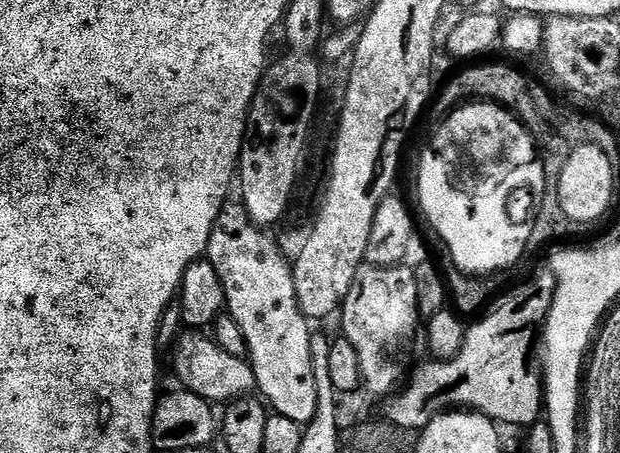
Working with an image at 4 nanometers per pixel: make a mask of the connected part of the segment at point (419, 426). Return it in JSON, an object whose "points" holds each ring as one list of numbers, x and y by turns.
{"points":[[549,275,523,282,518,289,511,290,498,303,494,313,486,312,484,316,477,319,482,321,477,321,474,325,470,324,466,328,465,342,460,355,452,357,450,361,430,360,429,365,418,364,412,370,407,384,400,390,402,393,397,401,397,418,395,418,397,428,402,431,408,429,420,431,427,428,441,414,450,411,481,413,490,421,500,423,502,426,503,424,524,425,524,427,533,425,543,413,543,385,538,378,537,381,533,378,533,373,529,370,529,352,533,349,533,336,536,333,538,336,539,327,544,326,545,319,551,311,554,288,554,278]]}

